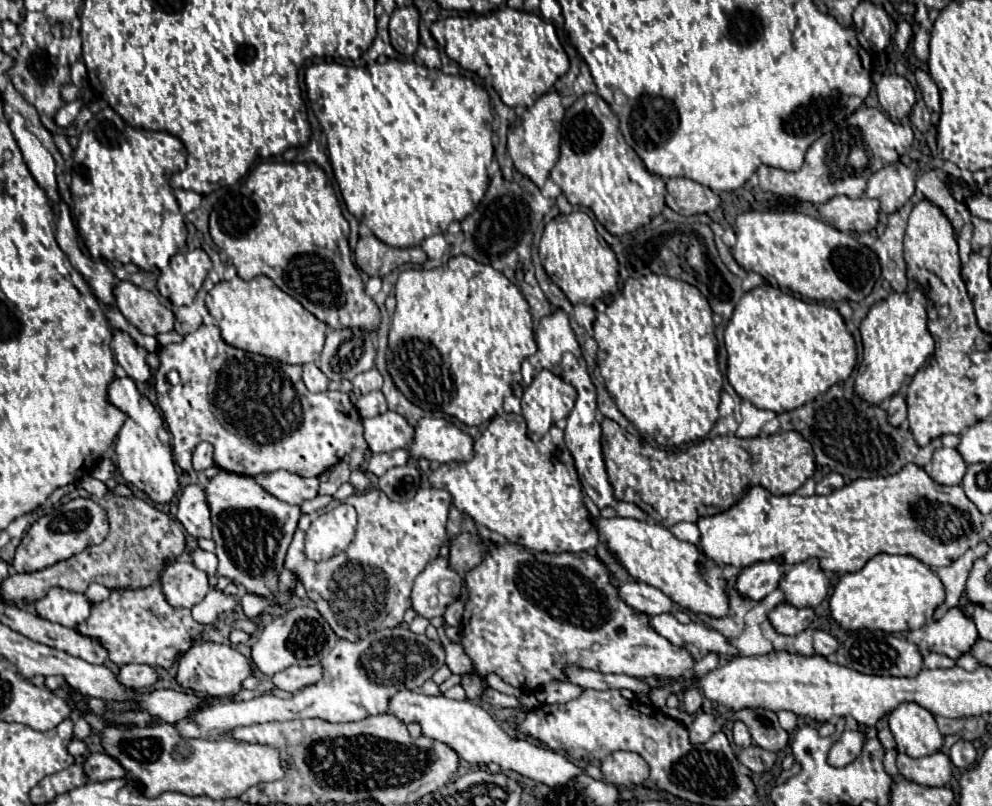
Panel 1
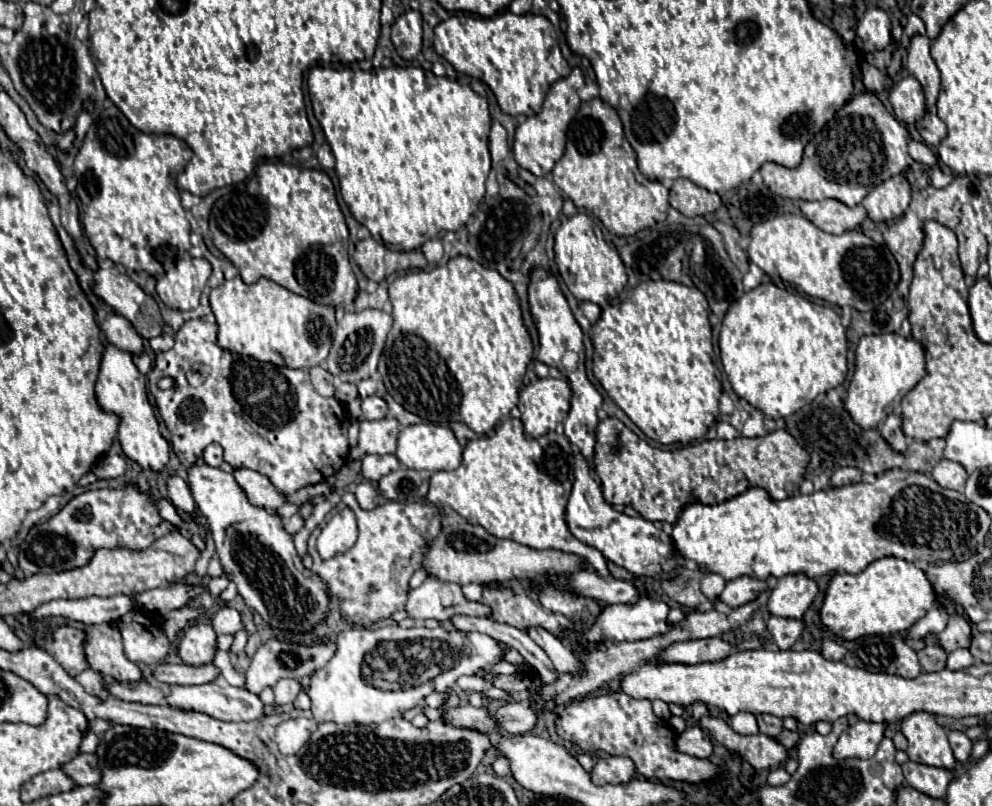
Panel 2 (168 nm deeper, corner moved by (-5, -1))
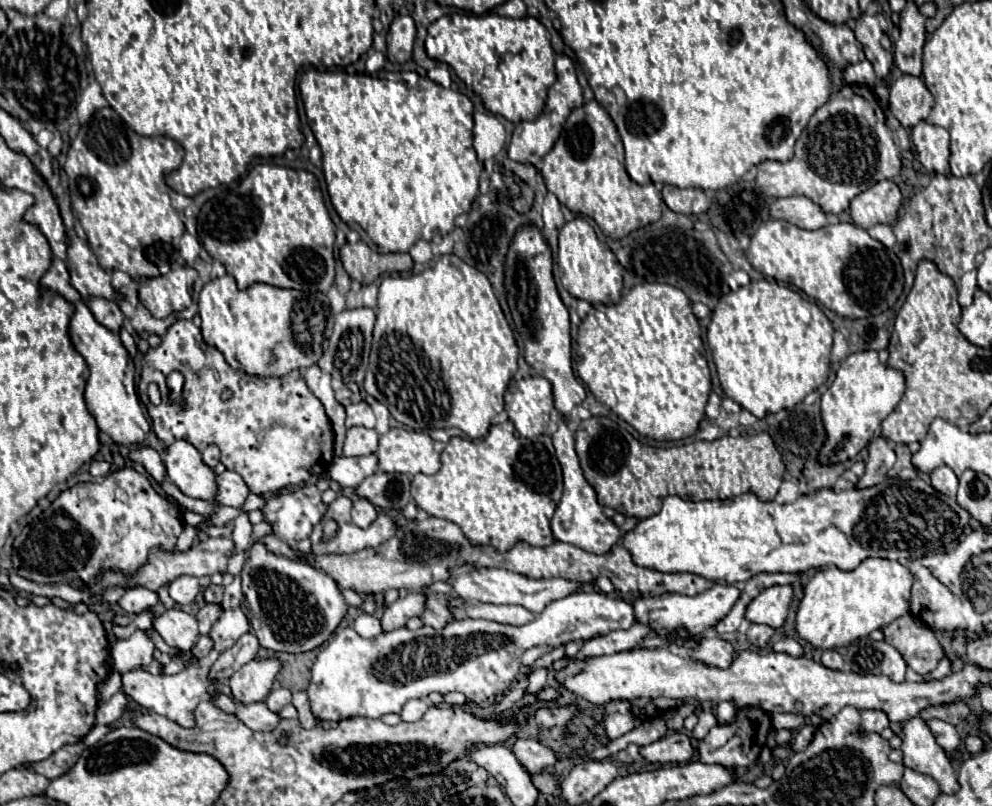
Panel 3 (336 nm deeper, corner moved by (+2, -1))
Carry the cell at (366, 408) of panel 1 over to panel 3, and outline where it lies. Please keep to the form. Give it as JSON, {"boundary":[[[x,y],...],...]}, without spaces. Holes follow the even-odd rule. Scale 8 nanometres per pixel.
{"boundary":[[[365,401],[363,403],[357,403],[357,405],[347,405],[345,411],[347,411],[347,421],[345,421],[347,427],[355,427],[355,425],[375,427],[373,409]]]}

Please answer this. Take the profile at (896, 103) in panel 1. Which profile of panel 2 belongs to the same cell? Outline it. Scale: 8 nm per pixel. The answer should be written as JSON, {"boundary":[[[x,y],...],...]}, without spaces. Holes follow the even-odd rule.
{"boundary":[[[904,77],[890,87],[890,105],[900,123],[916,123],[926,113],[924,91],[914,77]]]}

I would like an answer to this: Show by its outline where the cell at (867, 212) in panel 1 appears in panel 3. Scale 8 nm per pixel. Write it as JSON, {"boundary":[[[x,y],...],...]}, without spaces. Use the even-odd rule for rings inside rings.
{"boundary":[[[807,197],[775,199],[769,207],[771,219],[783,219],[801,229],[821,229],[827,225],[827,215]]]}

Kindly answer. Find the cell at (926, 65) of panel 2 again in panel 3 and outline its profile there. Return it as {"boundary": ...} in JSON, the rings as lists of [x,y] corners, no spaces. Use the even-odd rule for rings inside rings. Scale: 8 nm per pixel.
{"boundary":[[[907,1],[901,11],[901,37],[895,43],[895,63],[903,73],[921,75],[921,51],[925,43],[925,17],[919,13],[917,5]]]}

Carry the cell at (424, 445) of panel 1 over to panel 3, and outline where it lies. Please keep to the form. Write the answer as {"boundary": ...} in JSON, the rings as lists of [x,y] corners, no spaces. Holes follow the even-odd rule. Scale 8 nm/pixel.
{"boundary":[[[391,429],[379,437],[379,471],[387,473],[425,473],[433,475],[439,471],[439,453],[433,449],[433,439],[427,433]]]}

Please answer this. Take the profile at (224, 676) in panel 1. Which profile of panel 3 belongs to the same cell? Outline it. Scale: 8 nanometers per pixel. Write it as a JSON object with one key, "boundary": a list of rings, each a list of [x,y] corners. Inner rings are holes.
{"boundary":[[[165,609],[153,619],[153,629],[169,647],[189,651],[197,643],[197,619],[181,609]]]}

